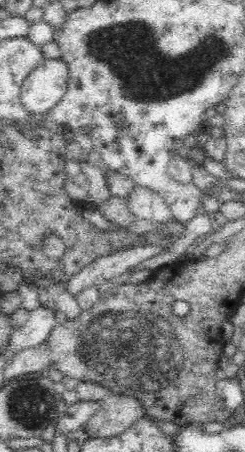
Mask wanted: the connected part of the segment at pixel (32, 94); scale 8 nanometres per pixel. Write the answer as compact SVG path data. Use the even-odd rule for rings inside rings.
M44 60L25 78L20 100L31 113L46 113L65 95L68 86L68 65L64 60Z

